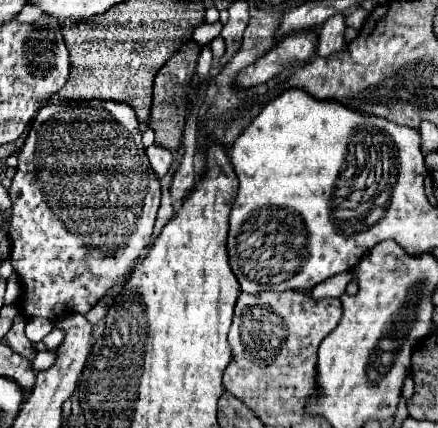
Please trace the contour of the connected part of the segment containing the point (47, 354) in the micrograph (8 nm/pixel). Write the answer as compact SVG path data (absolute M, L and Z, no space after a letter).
M38 351L32 361L35 371L46 370L51 367L56 360L56 353L53 351Z

